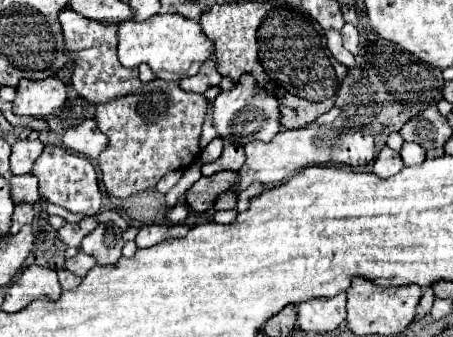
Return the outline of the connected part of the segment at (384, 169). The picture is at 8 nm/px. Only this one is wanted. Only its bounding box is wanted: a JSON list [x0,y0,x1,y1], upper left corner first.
[372,146,404,178]

